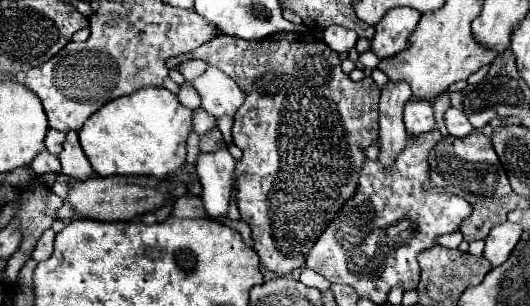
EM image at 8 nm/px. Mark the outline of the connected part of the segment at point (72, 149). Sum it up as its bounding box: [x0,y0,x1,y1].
[60,132,94,180]

